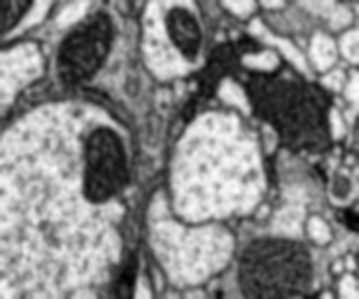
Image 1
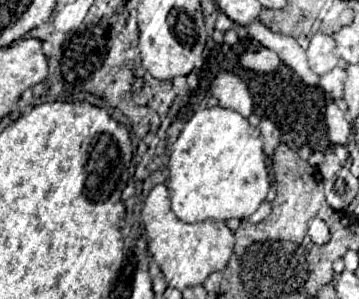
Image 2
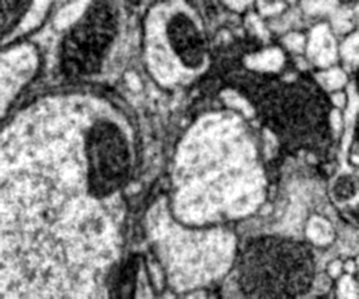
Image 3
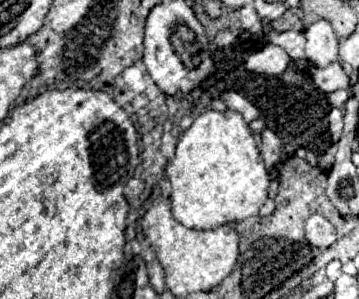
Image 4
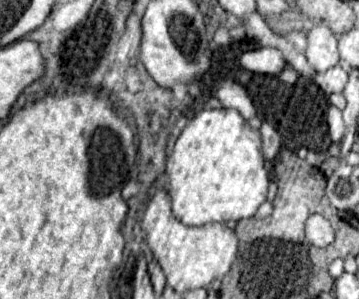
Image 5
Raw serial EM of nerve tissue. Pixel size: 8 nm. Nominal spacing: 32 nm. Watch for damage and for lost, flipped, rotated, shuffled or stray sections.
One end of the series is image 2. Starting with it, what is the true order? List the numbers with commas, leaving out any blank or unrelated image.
2, 1, 5, 3, 4

